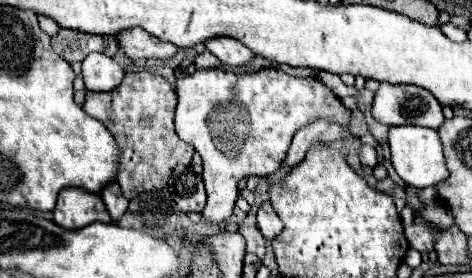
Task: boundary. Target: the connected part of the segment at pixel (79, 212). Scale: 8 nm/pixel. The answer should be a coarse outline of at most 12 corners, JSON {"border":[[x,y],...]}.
{"border":[[63,188],[53,222],[77,230],[111,222],[99,194]]}

